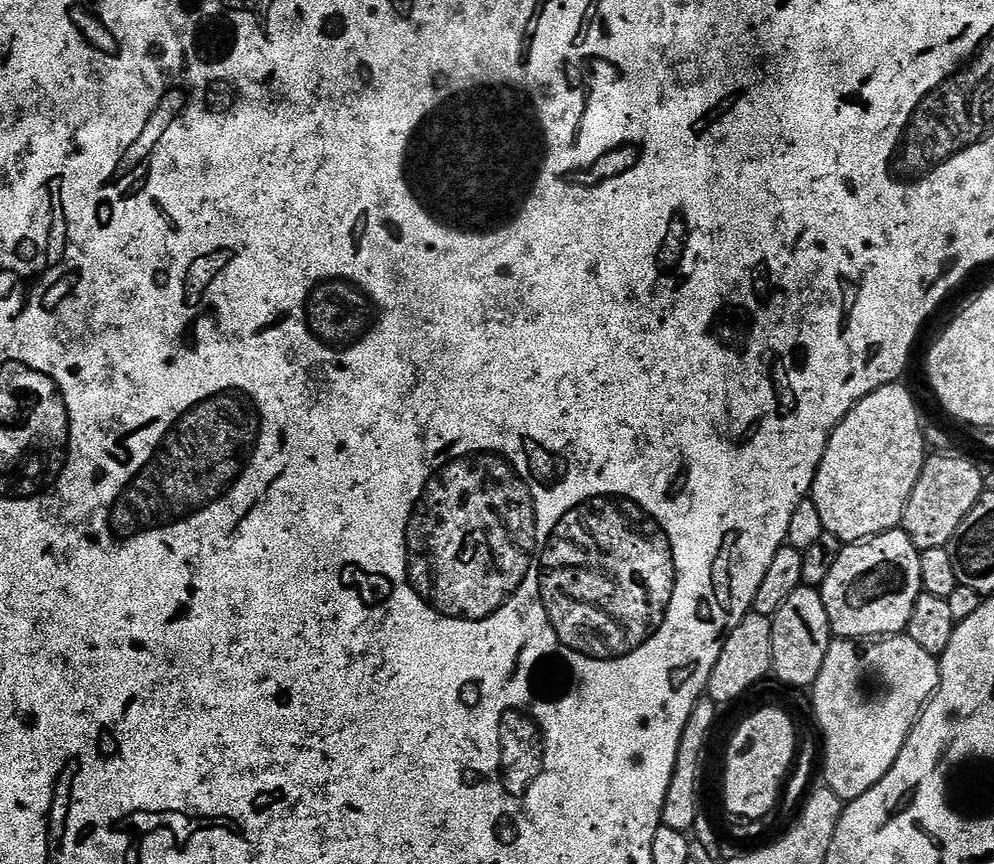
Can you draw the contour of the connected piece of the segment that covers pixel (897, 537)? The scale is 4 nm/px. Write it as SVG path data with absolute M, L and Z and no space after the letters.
M903 527L891 528L889 532L883 532L877 536L871 536L868 540L858 540L855 544L844 544L838 554L838 562L830 569L826 582L819 587L822 594L822 602L826 606L826 614L830 618L830 626L837 637L845 640L864 640L865 638L883 638L903 633L910 622L910 614L914 614L914 602L920 597L922 591L922 562L920 552L910 542L910 538L904 533Z

